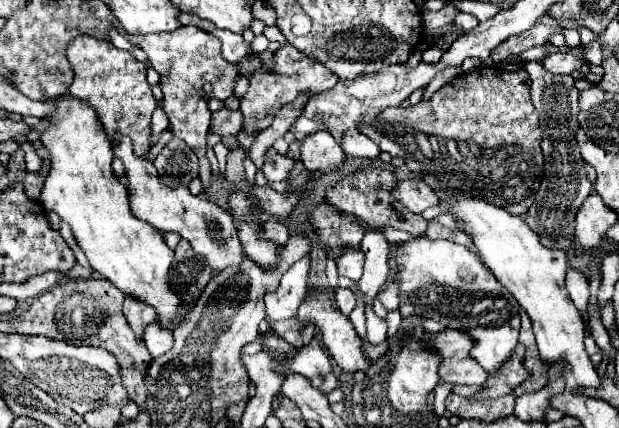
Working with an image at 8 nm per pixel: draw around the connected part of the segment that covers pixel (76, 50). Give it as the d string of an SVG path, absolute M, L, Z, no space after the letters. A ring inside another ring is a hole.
M91 35L75 37L67 47L67 59L75 73L69 93L95 109L111 139L115 135L129 135L133 151L145 155L151 147L151 115L157 107L151 85L145 79L145 63L137 61L131 51L121 51L111 41L101 41Z

